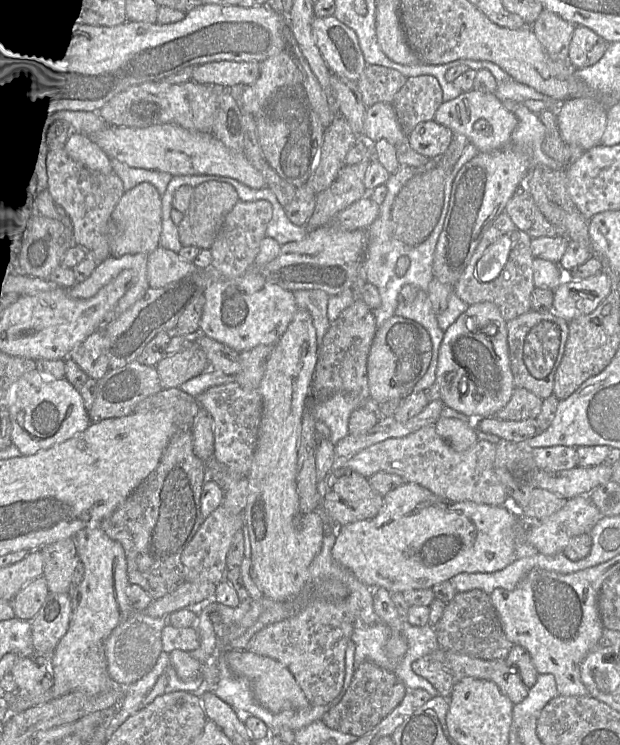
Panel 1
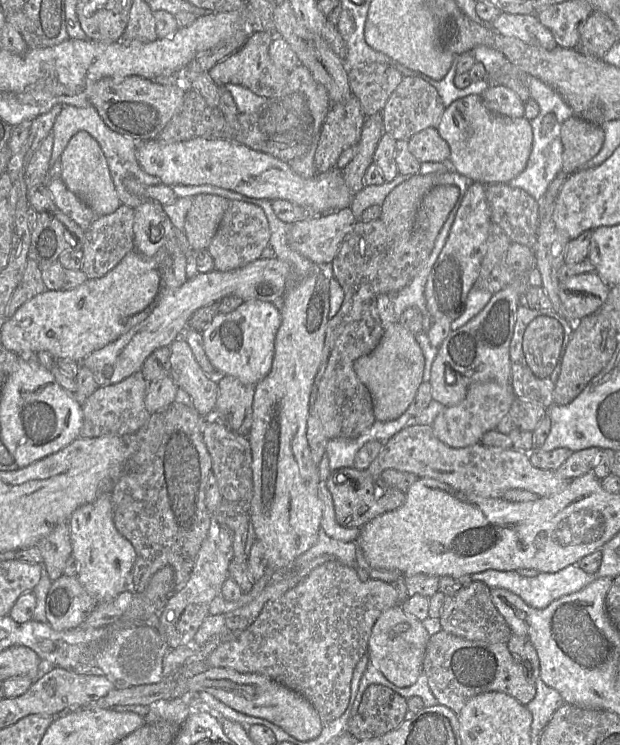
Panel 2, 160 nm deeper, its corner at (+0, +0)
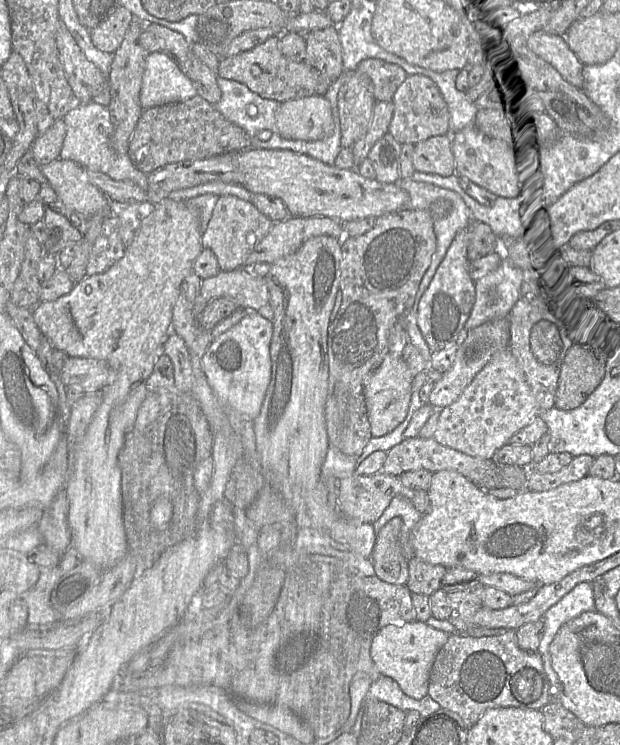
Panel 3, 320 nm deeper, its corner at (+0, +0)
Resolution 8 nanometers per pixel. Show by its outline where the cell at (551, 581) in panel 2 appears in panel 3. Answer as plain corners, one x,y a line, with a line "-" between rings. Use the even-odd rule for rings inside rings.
581,582
544,613
542,617
544,634
540,641
538,652
541,655
544,671
549,678
553,690
554,686
558,683
557,674
551,665
551,655
549,652
549,646
553,638
566,622
584,612
595,610
592,583

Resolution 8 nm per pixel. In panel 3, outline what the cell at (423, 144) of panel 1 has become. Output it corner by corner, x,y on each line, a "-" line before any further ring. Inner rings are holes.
451,133
432,136
415,144
415,171
450,176
455,173

